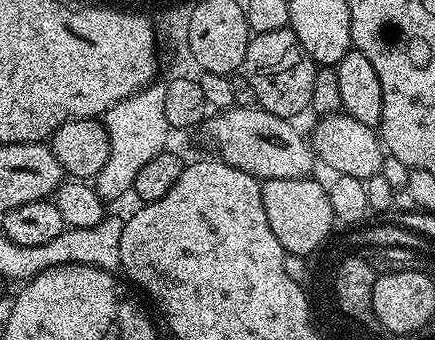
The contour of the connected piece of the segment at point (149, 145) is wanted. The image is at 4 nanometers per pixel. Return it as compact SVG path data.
M150 85L145 90L127 97L116 103L111 110L105 112L103 122L109 134L109 156L107 165L98 173L95 186L99 197L106 204L113 205L116 199L121 199L132 192L135 185L135 177L151 157L155 157L160 151L166 150L171 134L171 128L167 117L163 117L163 93L164 86Z

